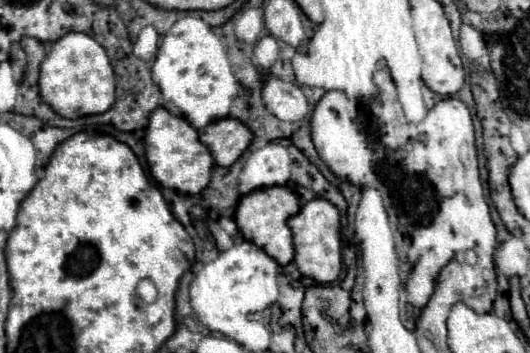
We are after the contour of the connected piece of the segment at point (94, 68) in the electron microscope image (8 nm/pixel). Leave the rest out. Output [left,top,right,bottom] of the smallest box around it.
[40,33,116,119]

